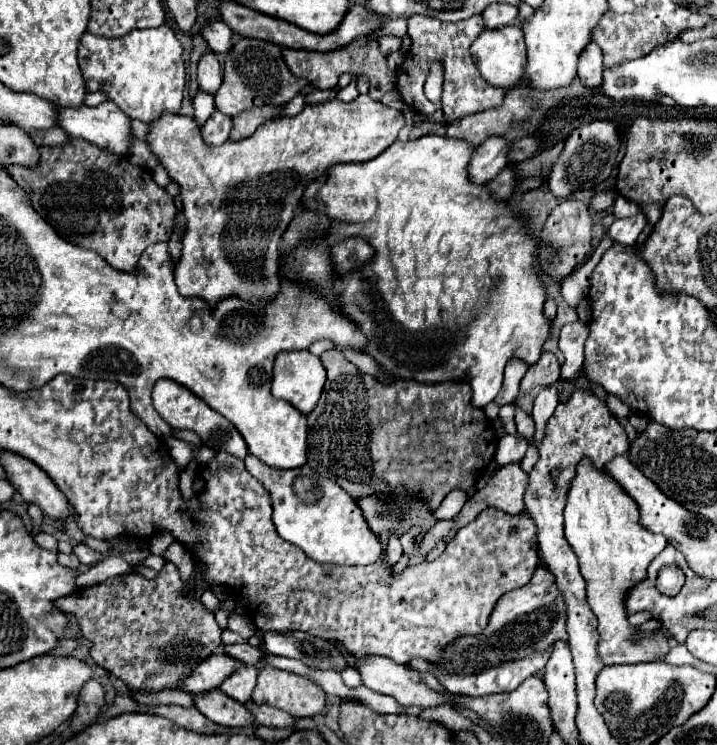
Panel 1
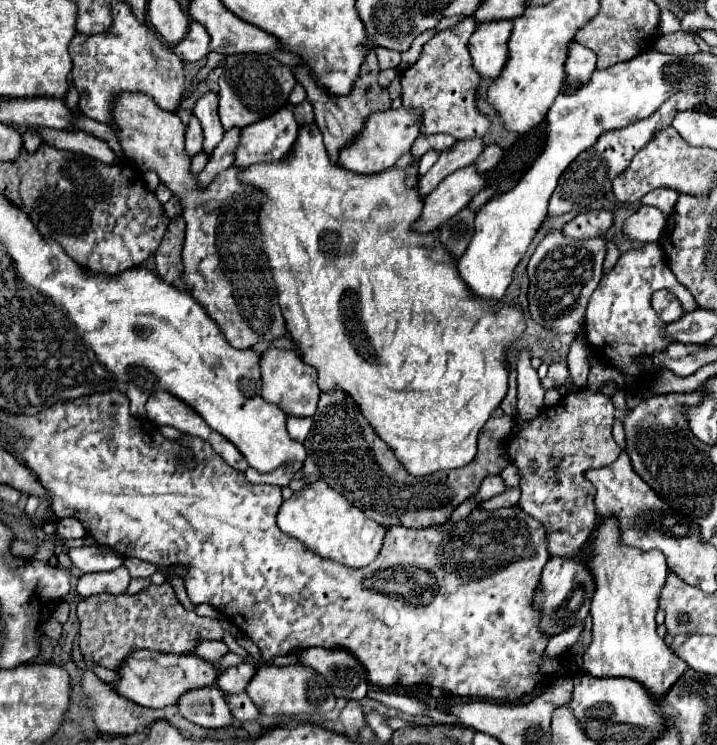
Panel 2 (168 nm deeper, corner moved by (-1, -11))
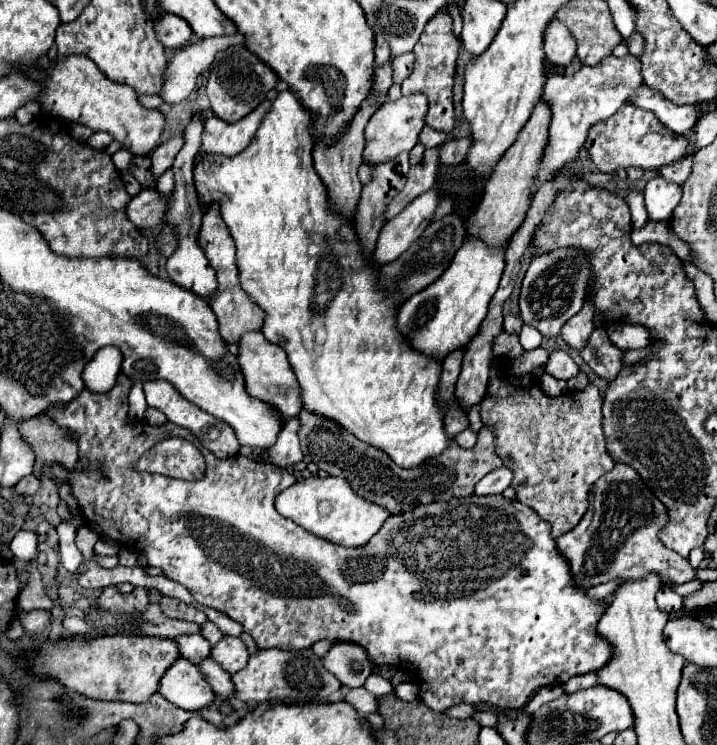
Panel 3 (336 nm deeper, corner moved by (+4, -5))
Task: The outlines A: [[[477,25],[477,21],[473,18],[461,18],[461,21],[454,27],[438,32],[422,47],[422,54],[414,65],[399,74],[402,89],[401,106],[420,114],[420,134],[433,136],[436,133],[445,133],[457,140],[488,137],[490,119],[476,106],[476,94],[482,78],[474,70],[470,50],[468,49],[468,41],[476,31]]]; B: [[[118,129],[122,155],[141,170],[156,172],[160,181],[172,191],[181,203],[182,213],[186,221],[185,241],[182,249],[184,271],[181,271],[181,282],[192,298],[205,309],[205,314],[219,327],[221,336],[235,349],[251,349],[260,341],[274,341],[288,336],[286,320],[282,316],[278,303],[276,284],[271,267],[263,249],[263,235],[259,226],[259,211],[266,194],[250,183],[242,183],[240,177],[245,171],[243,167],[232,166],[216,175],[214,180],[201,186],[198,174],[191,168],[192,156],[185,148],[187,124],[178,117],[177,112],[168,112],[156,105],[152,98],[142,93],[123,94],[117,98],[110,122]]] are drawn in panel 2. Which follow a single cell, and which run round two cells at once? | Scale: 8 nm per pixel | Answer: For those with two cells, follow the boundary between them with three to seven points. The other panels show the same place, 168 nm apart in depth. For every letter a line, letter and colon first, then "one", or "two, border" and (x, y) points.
A: one
B: one

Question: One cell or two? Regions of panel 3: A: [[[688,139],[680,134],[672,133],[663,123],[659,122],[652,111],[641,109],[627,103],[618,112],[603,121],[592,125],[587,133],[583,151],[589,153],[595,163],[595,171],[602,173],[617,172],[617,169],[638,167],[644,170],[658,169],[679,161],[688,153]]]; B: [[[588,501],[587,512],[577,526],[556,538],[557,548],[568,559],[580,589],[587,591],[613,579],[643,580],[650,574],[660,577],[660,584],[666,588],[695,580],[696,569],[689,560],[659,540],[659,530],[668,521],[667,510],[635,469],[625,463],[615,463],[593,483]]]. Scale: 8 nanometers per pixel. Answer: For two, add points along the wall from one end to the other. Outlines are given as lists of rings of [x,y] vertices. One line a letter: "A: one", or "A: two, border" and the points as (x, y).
A: one
B: one

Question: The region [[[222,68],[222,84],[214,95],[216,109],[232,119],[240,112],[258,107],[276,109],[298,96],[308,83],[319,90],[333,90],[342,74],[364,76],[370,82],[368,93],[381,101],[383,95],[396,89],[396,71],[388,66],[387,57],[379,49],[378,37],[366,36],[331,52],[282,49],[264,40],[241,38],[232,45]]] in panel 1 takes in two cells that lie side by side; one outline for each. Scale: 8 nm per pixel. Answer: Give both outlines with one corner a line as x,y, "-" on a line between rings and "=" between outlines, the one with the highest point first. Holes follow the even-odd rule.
366,36
364,39
353,40
347,46
331,52
317,52
307,50
282,49
283,59
287,67
295,76
307,79
307,83
319,90
333,90
338,86
339,77
342,74
350,74
353,77
364,76
370,82
368,93
371,98
381,101
383,95
391,89
396,89
396,71
388,66
387,57
379,49
378,37
=
241,38
232,45
222,68
222,84
214,95
216,109
232,119
240,112
258,107
276,109
298,96
307,79
291,73
283,59
282,47
264,40

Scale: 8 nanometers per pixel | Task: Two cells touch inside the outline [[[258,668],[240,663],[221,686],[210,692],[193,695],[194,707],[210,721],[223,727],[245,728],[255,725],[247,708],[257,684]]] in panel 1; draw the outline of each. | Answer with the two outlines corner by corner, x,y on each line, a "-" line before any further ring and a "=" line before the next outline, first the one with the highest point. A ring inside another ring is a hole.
240,663
233,673
226,678
219,691
233,700
247,705
251,701
255,685
257,684
258,668
252,664
=
219,689
193,695
194,707
210,721
223,727
245,728
255,725
254,716
247,708

